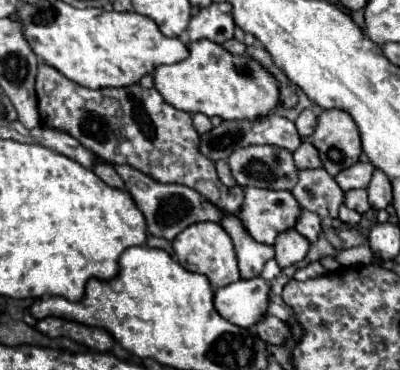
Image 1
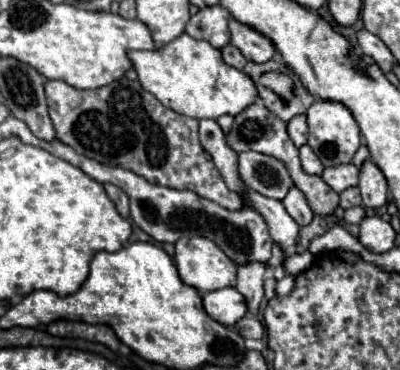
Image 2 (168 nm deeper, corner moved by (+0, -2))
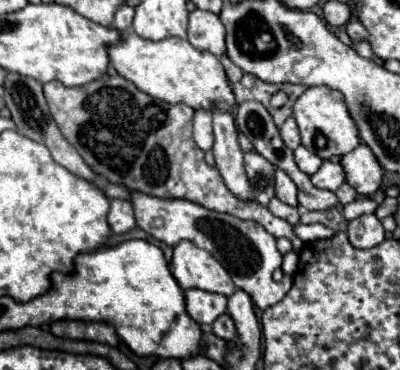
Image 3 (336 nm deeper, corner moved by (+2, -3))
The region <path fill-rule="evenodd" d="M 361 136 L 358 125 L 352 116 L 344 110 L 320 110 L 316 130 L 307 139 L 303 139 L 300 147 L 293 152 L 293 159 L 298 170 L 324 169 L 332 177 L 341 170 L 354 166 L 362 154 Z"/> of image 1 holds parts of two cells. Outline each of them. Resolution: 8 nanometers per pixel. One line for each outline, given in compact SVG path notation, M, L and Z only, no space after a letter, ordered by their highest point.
M320 110L316 130L307 141L318 150L323 169L332 177L354 166L363 152L358 125L344 110Z
M307 139L293 152L293 159L298 170L323 169L318 150Z

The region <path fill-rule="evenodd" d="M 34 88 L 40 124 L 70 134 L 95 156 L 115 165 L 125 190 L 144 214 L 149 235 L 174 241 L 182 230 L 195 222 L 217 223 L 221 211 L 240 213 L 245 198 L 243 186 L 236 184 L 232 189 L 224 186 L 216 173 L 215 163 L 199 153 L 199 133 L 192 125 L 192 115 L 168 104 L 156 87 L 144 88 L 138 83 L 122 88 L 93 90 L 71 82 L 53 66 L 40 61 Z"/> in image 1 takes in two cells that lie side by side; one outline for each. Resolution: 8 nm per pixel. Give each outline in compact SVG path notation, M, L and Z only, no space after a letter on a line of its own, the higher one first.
M40 61L34 88L37 110L41 119L40 124L43 127L55 128L55 130L62 130L62 132L70 134L84 148L112 165L128 164L144 174L149 174L158 182L183 184L183 186L196 190L200 195L204 195L204 198L210 200L210 203L214 203L221 211L240 213L245 198L243 186L236 184L232 189L224 186L216 173L215 163L199 153L199 133L192 125L192 115L168 104L156 87L144 88L138 83L122 88L93 90L71 82L53 66Z
M128 164L115 165L120 178L125 184L125 190L131 194L134 203L144 214L149 235L165 240L174 241L174 238L195 222L211 221L217 223L221 217L221 209L199 192L183 186L183 184L163 183L154 180L149 174L144 174Z

